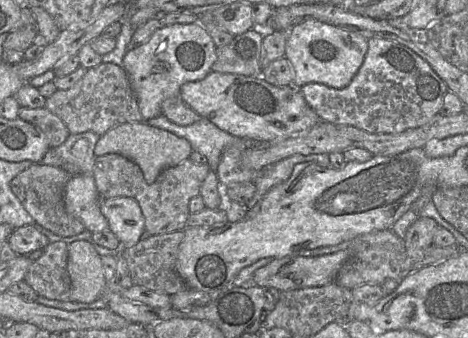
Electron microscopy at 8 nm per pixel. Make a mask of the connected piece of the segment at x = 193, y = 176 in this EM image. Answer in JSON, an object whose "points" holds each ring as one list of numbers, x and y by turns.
{"points":[[110,153,96,156,91,175,101,199,121,196,135,199,145,218,146,234,159,235,185,229,190,214,189,202,199,195,200,187,210,170,208,163,197,164,188,158,164,169,153,183,147,183,136,162,121,154]]}

